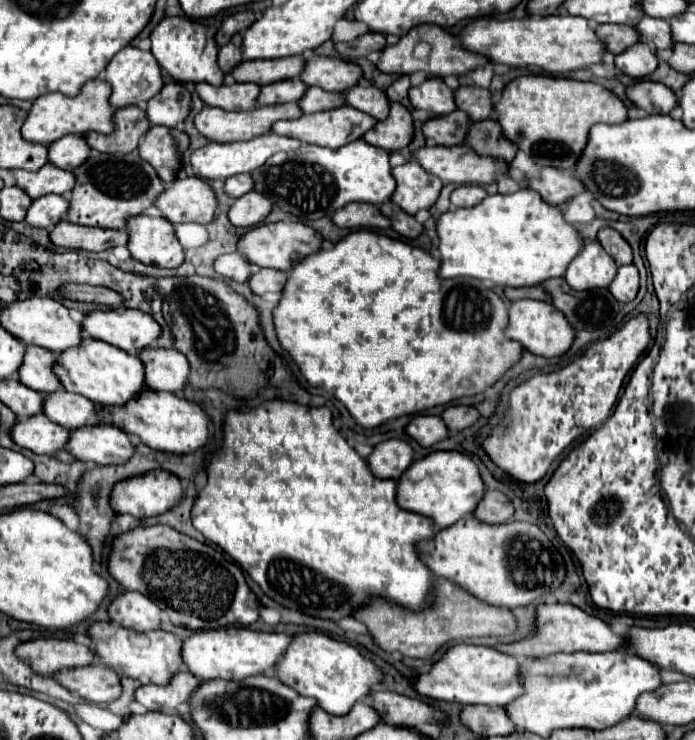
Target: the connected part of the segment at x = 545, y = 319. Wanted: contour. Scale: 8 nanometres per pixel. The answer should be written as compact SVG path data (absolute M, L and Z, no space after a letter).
M518 300L512 302L508 314L510 314L510 324L506 336L510 340L520 342L528 352L544 358L554 358L554 356L564 356L570 350L576 332L568 324L566 316L560 310L556 310L552 304L540 300Z

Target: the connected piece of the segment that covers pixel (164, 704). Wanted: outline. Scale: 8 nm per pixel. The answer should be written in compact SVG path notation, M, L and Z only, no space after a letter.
M178 672L166 686L146 684L136 688L134 700L146 706L148 710L174 712L180 702L188 702L188 696L196 690L196 684L200 684L196 676L192 676L190 672Z

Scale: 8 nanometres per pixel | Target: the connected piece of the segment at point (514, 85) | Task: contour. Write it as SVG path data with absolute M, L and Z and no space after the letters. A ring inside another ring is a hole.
M522 76L512 80L504 88L502 98L494 102L494 112L506 138L516 142L518 148L538 166L552 166L560 170L576 168L594 124L620 124L628 120L624 102L604 86L552 76Z

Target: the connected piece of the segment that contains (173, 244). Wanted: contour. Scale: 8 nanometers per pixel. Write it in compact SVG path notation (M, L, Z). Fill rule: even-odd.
M134 216L128 220L128 236L130 254L142 264L178 268L184 262L184 248L174 234L174 224L164 218Z

